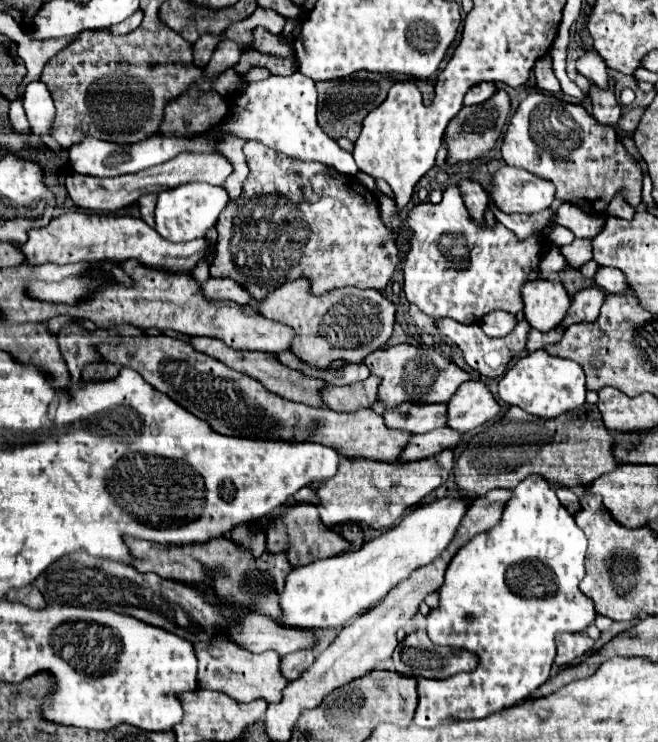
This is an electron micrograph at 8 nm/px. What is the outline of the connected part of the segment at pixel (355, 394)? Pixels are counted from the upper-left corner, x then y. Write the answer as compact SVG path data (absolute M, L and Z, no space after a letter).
M369 376L363 382L351 386L331 386L323 392L323 400L327 400L327 408L339 412L355 412L361 408L371 408L377 402L379 376Z

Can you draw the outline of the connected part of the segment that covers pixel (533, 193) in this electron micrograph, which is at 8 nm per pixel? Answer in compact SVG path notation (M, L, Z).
M501 166L491 176L489 200L501 212L541 212L553 202L555 188L527 170Z

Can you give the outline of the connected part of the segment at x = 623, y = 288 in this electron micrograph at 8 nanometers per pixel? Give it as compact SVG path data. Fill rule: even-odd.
M599 266L595 276L593 276L593 282L599 288L603 288L605 292L611 292L611 294L623 294L623 292L627 292L627 282L623 282L623 272L619 272L617 268Z

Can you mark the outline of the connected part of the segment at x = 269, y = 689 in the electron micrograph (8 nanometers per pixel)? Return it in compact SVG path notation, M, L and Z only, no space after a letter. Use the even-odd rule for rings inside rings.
M225 632L215 634L209 642L193 642L193 648L199 662L199 672L197 672L199 688L223 692L239 702L251 702L259 698L267 702L281 700L281 692L287 686L287 680L283 680L279 672L279 656L275 656L274 650L253 654L245 650L241 644L233 642Z

